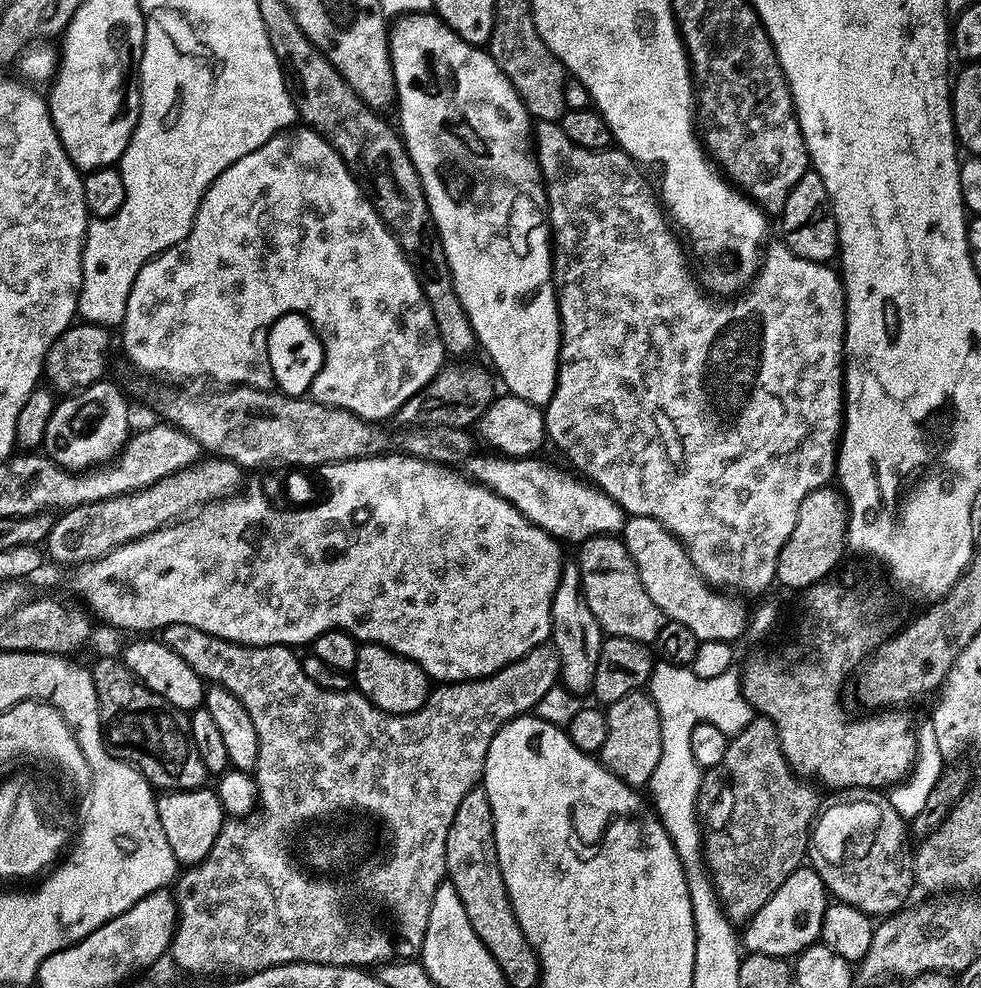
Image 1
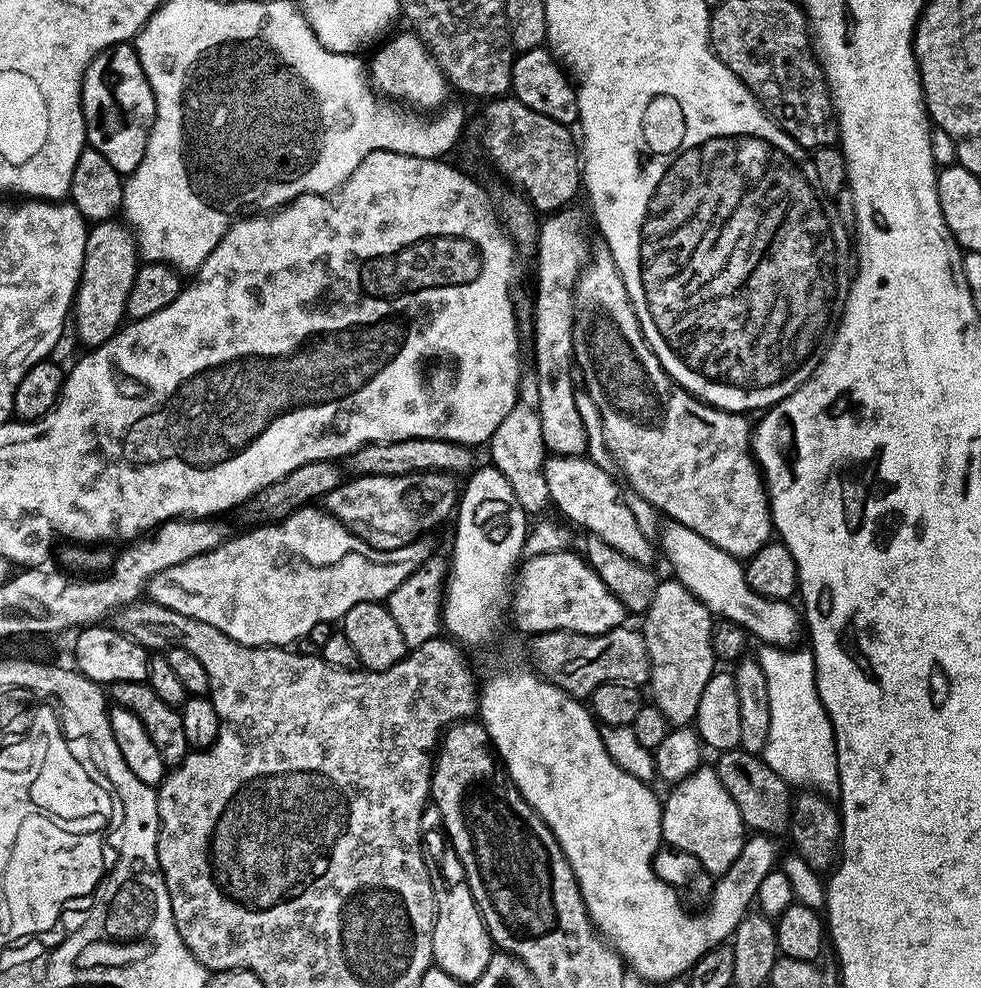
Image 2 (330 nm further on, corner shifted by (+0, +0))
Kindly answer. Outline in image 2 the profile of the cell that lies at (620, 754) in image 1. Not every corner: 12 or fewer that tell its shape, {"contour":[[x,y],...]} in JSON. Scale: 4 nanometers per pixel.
{"contour":[[658,584],[642,622],[651,703],[695,725],[718,671],[712,612]]}

